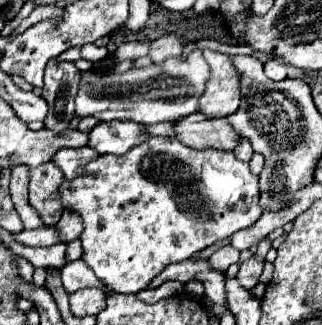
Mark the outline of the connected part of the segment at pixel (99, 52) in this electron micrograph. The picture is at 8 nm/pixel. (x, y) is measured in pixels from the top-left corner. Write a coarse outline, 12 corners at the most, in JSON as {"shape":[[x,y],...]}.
{"shape":[[80,47],[80,57],[90,63],[102,61],[108,55],[106,47]]}

